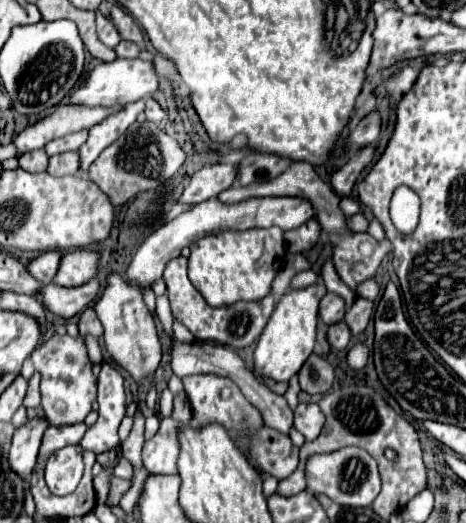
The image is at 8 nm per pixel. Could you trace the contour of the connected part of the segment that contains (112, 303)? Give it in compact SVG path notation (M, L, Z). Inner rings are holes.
M112 274L94 310L104 326L104 344L106 344L106 352L110 354L112 362L124 368L136 380L138 386L150 382L160 366L162 348L160 348L160 340L156 334L154 318L150 316L142 300L142 294L134 286L130 286L122 276Z

